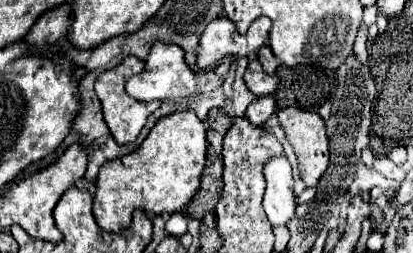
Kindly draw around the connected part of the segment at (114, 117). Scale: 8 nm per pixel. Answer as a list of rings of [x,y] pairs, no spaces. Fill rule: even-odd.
[[[125,57],[121,65],[117,65],[115,69],[109,69],[105,73],[101,73],[101,77],[95,81],[95,91],[101,99],[101,105],[103,105],[103,115],[105,115],[105,123],[109,127],[109,131],[113,133],[115,141],[125,145],[125,143],[133,143],[137,139],[137,135],[141,133],[147,117],[161,105],[159,101],[151,101],[151,103],[141,103],[141,101],[135,101],[133,97],[127,95],[125,91],[125,79],[141,73],[145,69],[145,61],[139,59],[139,57]]]

